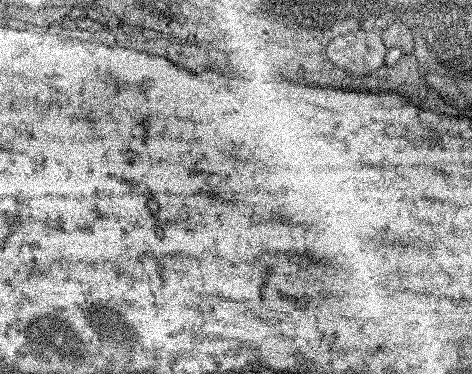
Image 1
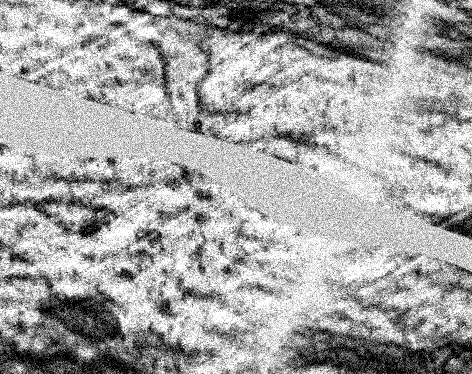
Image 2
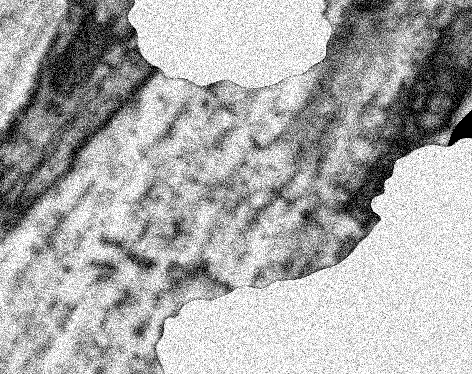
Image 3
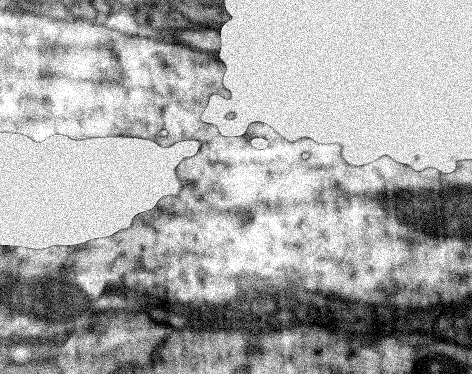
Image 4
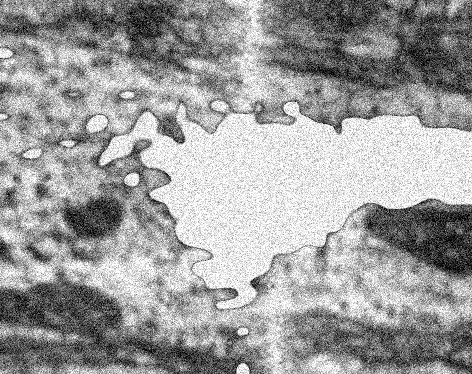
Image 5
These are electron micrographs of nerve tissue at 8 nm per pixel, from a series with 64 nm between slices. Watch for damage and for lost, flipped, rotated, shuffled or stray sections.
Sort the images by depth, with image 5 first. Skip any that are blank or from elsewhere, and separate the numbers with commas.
5, 4, 2, 3, 1

